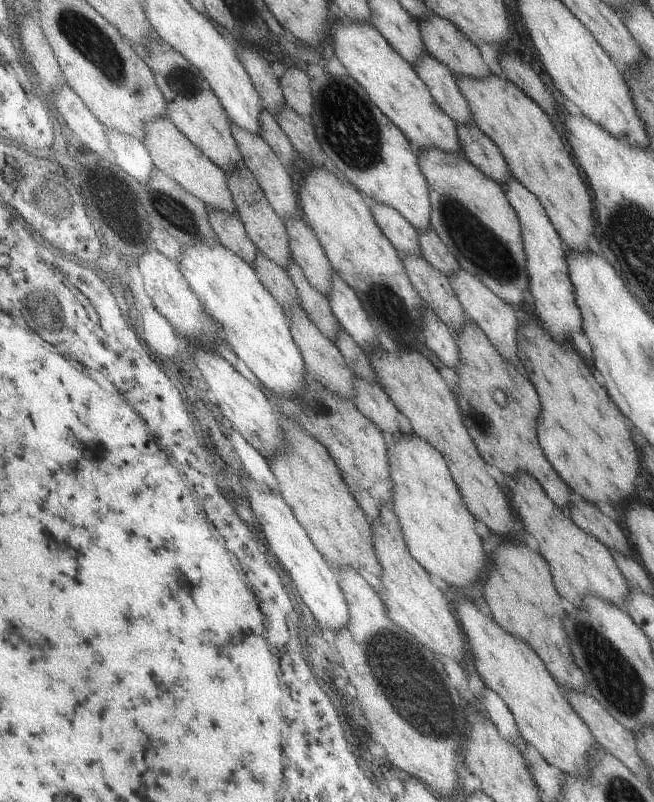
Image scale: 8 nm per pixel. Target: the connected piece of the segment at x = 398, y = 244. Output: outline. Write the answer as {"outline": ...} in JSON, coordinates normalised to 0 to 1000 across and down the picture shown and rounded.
{"outline":[[[567,252],[567,267],[584,292],[610,317],[645,322],[639,288],[621,277],[602,259],[587,253]]]}

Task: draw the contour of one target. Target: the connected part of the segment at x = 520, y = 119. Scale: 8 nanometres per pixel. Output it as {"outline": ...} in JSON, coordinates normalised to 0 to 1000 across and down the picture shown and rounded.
{"outline":[[[752,91],[731,100],[699,100],[700,112],[719,132],[728,158],[761,182],[781,221],[823,247],[844,283],[870,313],[902,317],[899,299],[908,287],[905,247],[885,207],[875,202],[865,180],[844,157],[843,147],[792,107]]]}

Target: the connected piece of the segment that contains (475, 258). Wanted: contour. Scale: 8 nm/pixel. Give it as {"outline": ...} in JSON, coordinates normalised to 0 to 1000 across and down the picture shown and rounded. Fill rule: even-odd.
{"outline":[[[654,185],[639,191],[639,204],[654,229],[659,256],[657,281],[662,288],[697,322],[706,337],[719,339],[722,344],[731,344],[731,349],[774,379],[795,382],[803,375],[801,362],[807,360],[809,354],[800,288],[795,286],[792,269],[766,232],[743,217],[737,217],[731,209],[725,209],[706,192]]]}

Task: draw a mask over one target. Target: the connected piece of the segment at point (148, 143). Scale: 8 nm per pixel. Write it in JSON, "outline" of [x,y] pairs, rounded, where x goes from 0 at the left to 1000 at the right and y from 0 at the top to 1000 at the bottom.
{"outline":[[[245,145],[226,150],[220,177],[216,177],[216,180],[226,187],[237,211],[251,214],[281,239],[303,247],[318,261],[343,262],[343,264],[352,264],[352,267],[361,264],[355,242],[352,242],[349,229],[346,229],[344,214],[333,209],[324,200],[315,197],[284,170],[278,168],[278,165],[272,163],[272,160],[266,158],[263,152],[258,152],[252,146],[245,147]]]}

